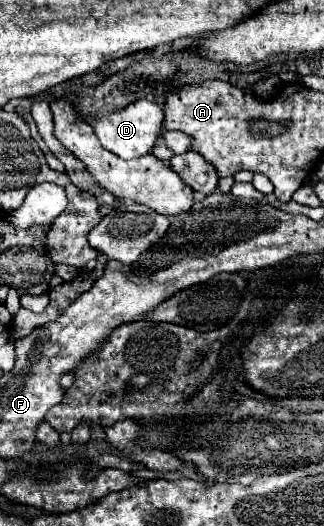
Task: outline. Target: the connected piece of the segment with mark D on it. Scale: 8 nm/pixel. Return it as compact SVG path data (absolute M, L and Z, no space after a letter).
M140 98L120 110L108 112L108 116L100 118L100 122L102 122L100 128L104 128L104 148L110 152L116 152L120 158L126 158L126 160L148 154L152 150L156 138L160 136L162 118L164 118L162 108L146 98Z

